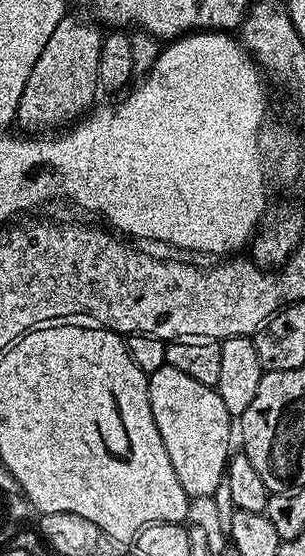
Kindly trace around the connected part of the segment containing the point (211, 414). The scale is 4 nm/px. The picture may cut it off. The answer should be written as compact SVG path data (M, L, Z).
M168 363L160 370L149 373L148 379L152 418L156 418L156 430L160 430L160 438L164 442L164 450L168 450L176 478L180 478L187 496L213 497L226 475L226 466L232 455L232 417L229 410L211 385L196 382L196 378L188 378L188 374L183 374Z

